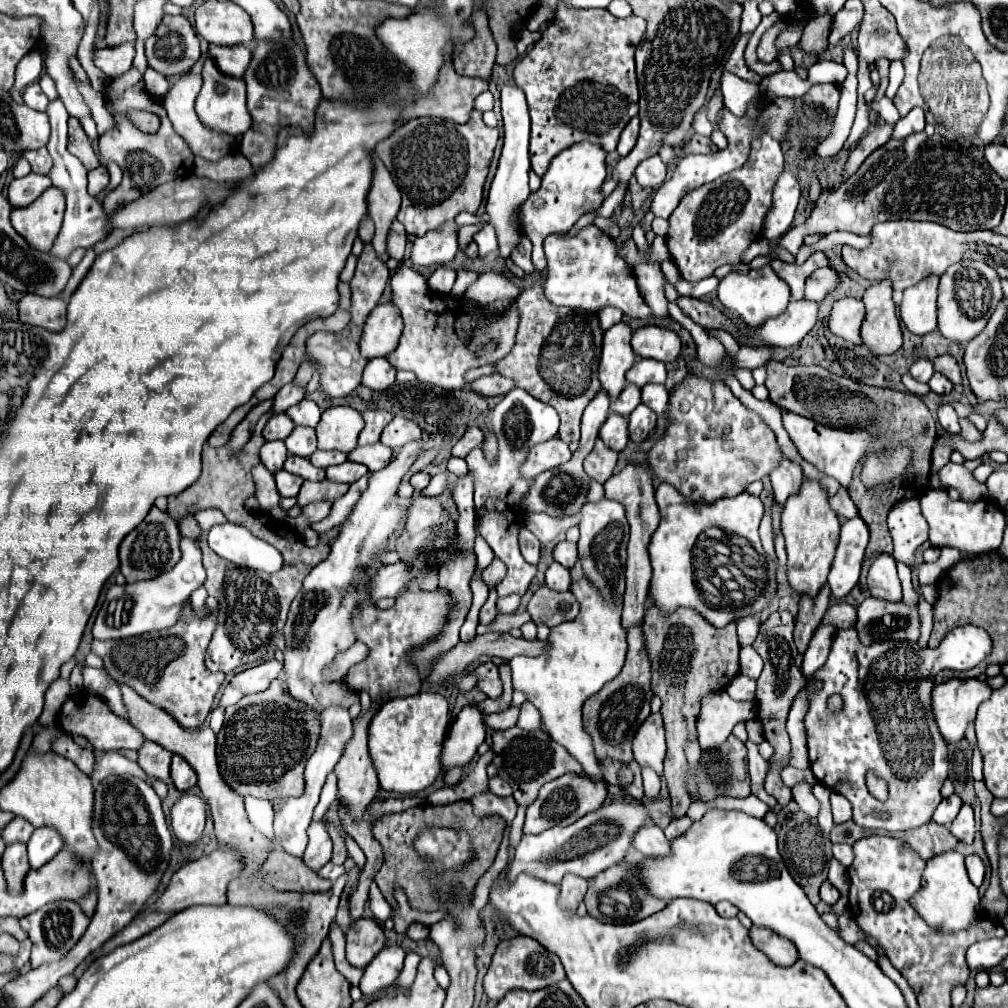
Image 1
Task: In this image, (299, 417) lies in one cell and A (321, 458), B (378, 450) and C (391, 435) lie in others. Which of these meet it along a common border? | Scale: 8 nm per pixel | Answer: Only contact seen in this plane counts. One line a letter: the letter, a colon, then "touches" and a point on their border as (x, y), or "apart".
A: apart
B: apart
C: apart

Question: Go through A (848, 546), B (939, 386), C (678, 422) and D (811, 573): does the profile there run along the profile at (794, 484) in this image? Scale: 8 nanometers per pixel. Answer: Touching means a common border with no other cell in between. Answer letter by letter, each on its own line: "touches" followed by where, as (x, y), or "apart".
A: apart
B: apart
C: touches (776, 467)
D: touches (795, 493)

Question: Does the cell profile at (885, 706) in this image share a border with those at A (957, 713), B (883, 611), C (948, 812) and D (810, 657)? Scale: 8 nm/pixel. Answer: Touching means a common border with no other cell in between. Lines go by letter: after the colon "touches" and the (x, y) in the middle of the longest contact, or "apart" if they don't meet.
A: touches (933, 717)
B: touches (879, 641)
C: touches (935, 808)
D: touches (827, 657)

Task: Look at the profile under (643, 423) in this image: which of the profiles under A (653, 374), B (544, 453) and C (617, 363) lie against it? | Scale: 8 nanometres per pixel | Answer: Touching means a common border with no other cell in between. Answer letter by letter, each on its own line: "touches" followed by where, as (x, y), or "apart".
A: apart
B: apart
C: apart

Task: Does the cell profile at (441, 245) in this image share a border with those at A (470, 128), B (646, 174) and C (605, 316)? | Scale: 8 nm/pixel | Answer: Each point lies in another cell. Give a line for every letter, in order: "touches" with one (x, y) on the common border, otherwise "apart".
A: touches (435, 229)
B: apart
C: apart

